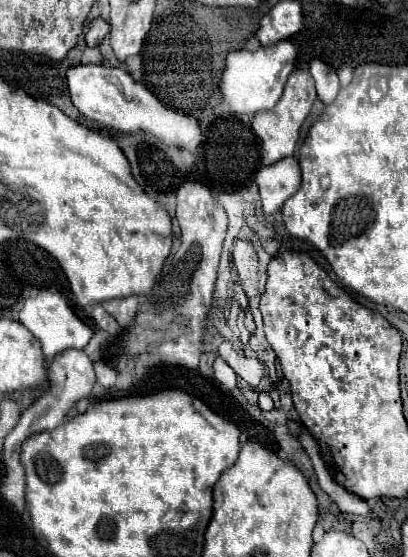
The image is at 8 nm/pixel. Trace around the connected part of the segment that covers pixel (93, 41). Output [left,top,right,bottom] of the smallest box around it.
[85,17,109,47]

